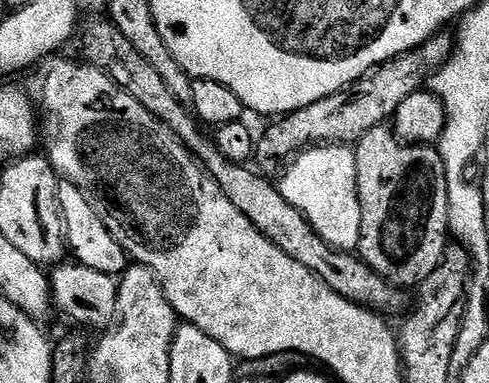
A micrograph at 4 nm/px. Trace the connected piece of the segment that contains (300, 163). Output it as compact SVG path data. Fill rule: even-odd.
M319 145L294 156L282 175L278 191L312 225L312 229L330 247L357 252L360 241L360 197L356 181L356 157L346 145Z

